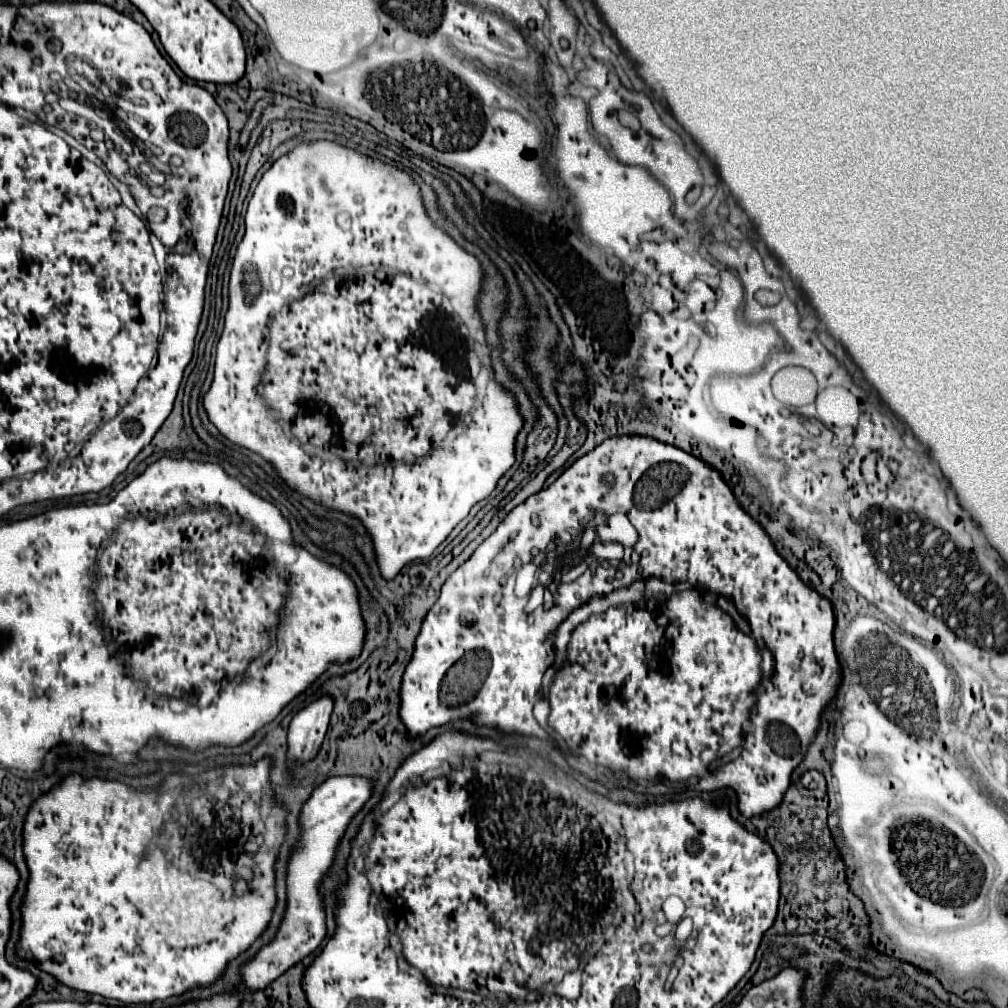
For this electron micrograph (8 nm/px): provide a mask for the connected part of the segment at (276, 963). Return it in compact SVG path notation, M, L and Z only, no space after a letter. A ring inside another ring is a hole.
M335 776L327 778L319 784L307 804L301 810L301 838L295 854L287 866L287 912L281 922L277 938L261 948L247 964L241 974L251 990L261 990L277 976L281 976L287 968L301 962L307 954L311 954L327 936L325 924L325 908L323 896L317 892L319 884L325 880L329 868L335 862L337 846L345 836L345 830L353 816L363 808L363 804L371 798L373 780L365 780L365 776Z

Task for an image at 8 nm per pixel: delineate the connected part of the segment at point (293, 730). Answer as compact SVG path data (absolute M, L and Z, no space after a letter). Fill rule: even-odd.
M323 694L293 716L287 736L289 742L287 754L291 760L305 762L317 754L325 738L331 712L333 712L333 698L329 694Z

